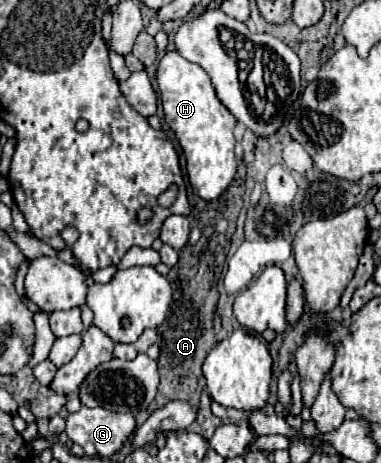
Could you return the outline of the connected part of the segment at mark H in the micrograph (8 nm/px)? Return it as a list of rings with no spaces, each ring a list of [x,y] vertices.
[[[167,51],[157,65],[157,83],[163,99],[165,123],[175,133],[187,159],[187,177],[197,195],[205,201],[217,199],[237,173],[235,159],[235,117],[219,101],[209,75],[195,63],[183,59],[177,51]]]

